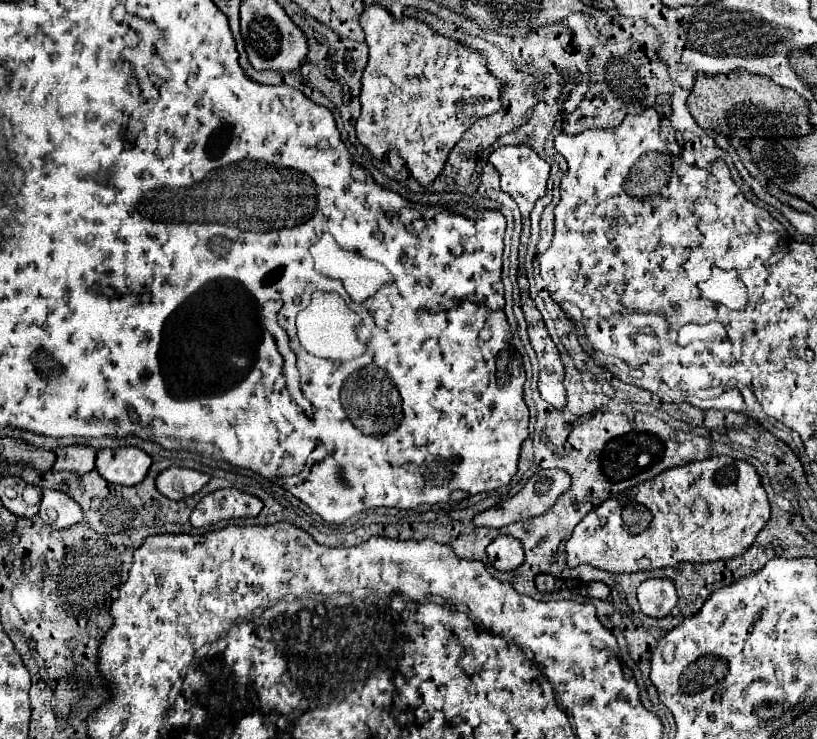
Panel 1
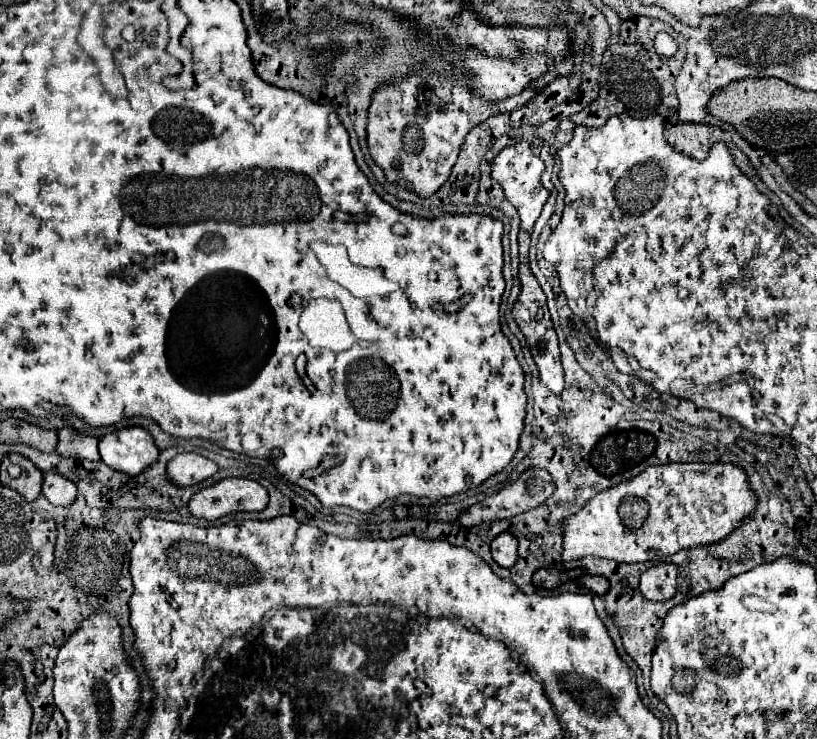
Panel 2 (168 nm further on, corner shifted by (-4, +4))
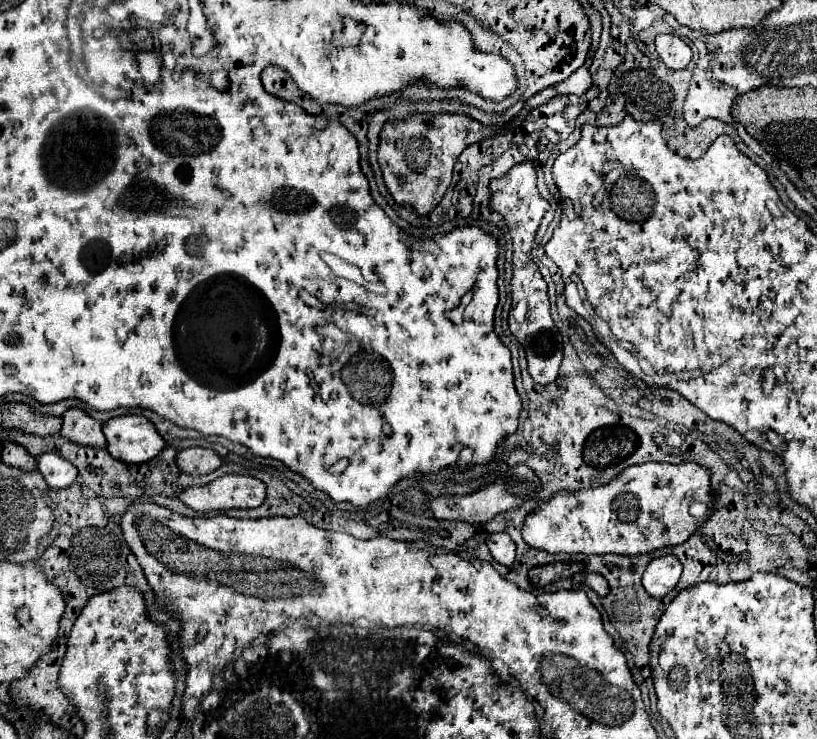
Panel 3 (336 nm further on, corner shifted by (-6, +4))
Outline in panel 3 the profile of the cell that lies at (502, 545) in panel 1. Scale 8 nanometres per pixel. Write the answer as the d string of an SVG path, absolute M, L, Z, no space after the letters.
M495 532L495 534L489 534L487 536L487 548L491 552L491 556L503 564L503 566L511 566L515 562L515 544L513 540L503 534L503 532Z

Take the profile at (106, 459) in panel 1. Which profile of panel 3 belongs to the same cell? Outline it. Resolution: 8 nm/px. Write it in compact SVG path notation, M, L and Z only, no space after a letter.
M145 416L111 418L103 424L103 432L109 454L125 464L149 462L165 448L165 442L153 422Z

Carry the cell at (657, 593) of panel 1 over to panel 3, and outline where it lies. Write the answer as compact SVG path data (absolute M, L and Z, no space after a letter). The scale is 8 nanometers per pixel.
M673 554L659 556L647 564L643 574L643 586L651 596L663 598L677 586L679 576L681 576L681 562L677 560L677 556Z

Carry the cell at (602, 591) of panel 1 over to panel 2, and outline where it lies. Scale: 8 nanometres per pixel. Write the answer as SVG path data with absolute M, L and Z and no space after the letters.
M585 576L583 584L585 584L585 588L589 588L591 592L595 592L599 596L605 596L605 592L609 590L609 582L603 576Z

